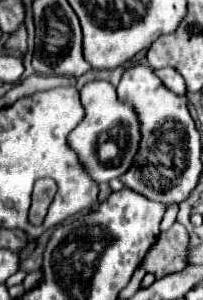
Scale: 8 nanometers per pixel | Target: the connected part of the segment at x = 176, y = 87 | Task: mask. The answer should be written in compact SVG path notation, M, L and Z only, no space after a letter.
M168 66L168 68L160 68L156 72L158 72L158 78L164 82L164 86L170 88L174 94L178 94L178 96L186 94L186 82L184 82L184 78L176 70L172 70Z

